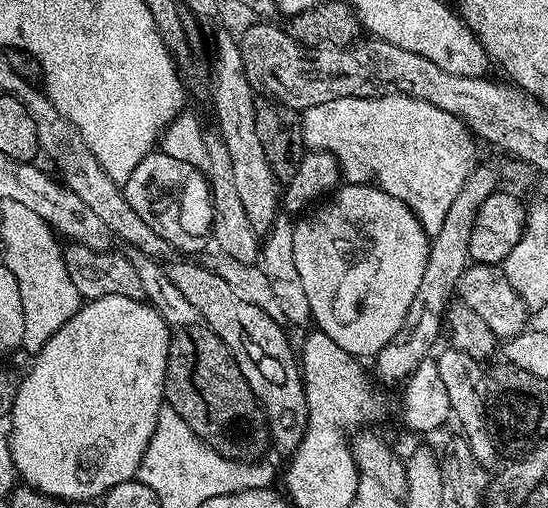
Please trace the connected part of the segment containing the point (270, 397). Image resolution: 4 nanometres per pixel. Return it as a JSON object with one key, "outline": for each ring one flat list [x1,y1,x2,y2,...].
{"outline":[[194,260,178,261,171,261,166,266,168,280,172,280,172,284,176,284,176,288,180,288,181,294,187,298,188,304,196,308,206,329,218,334,232,352,240,372,244,372,244,380,248,380,258,403,266,411,270,446,285,456,293,455,306,435,310,411,306,403,306,390,302,387,302,371,295,347,294,350,290,347,279,322,268,316,268,312,256,308,256,304,240,300,240,296,232,292,232,284,225,282,209,265,197,266]]}

